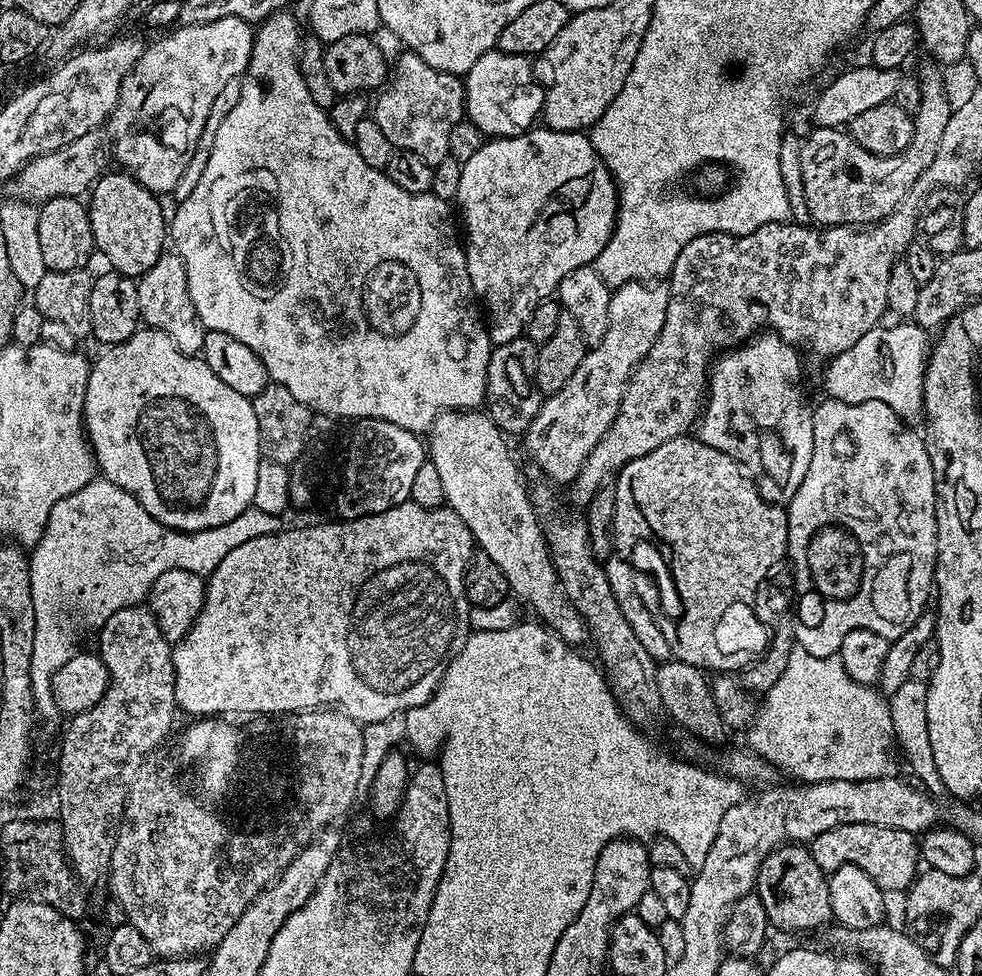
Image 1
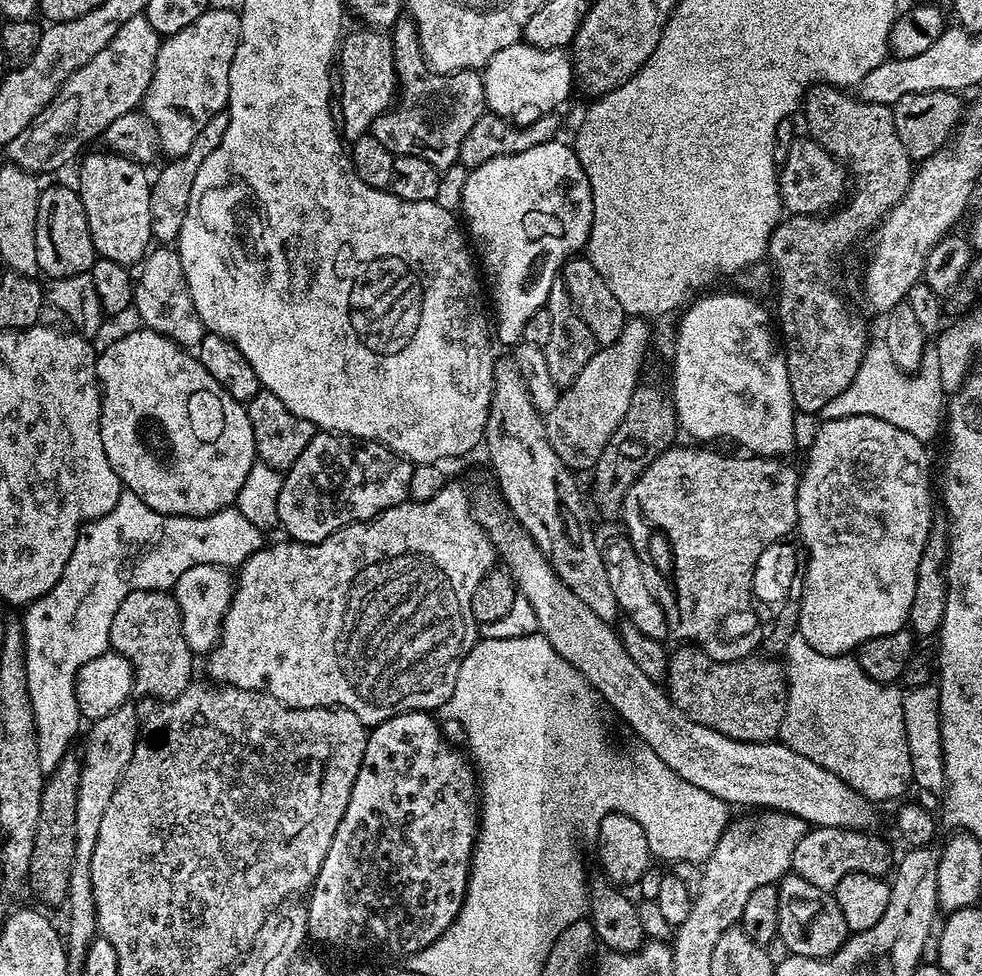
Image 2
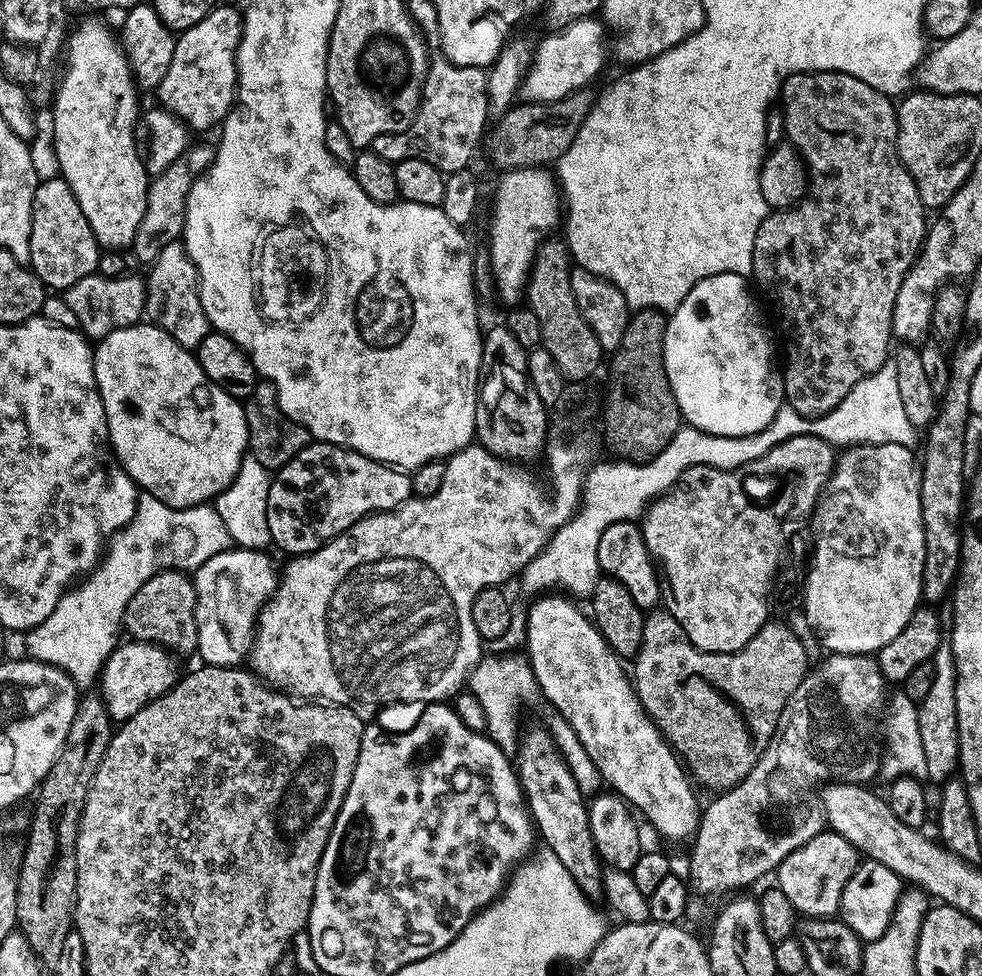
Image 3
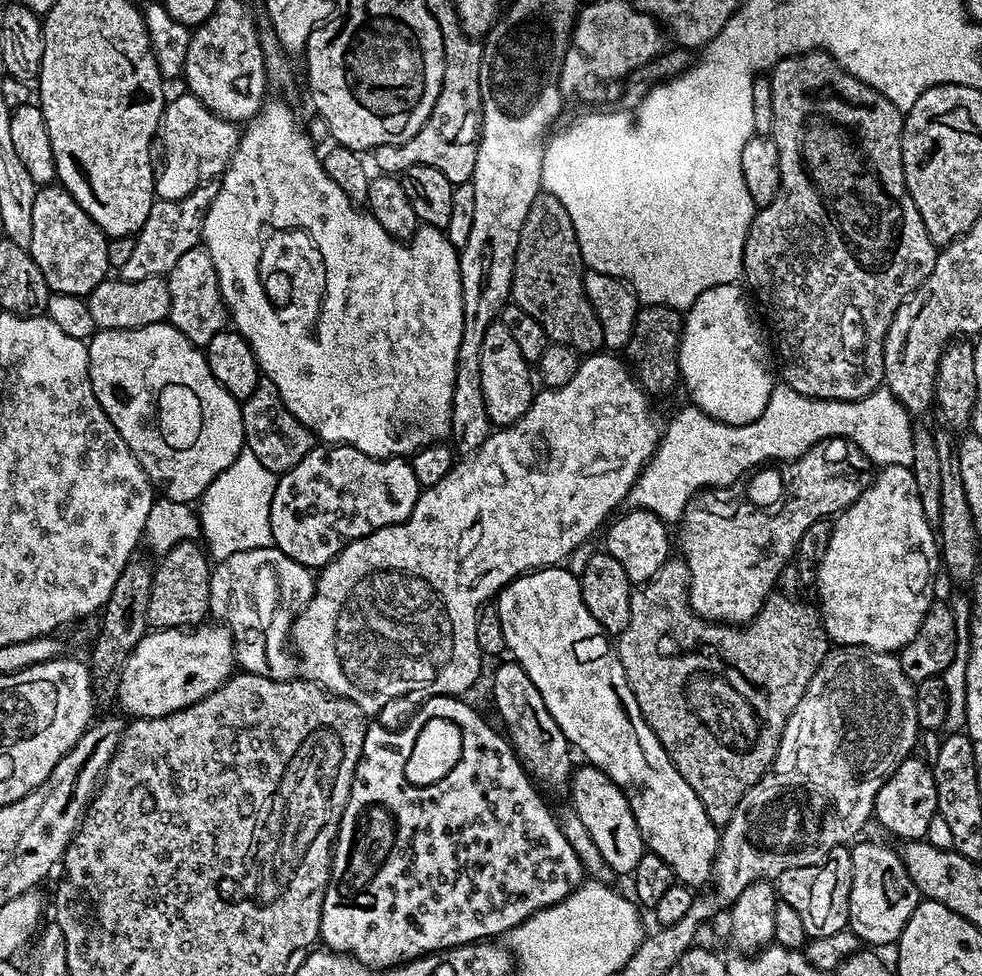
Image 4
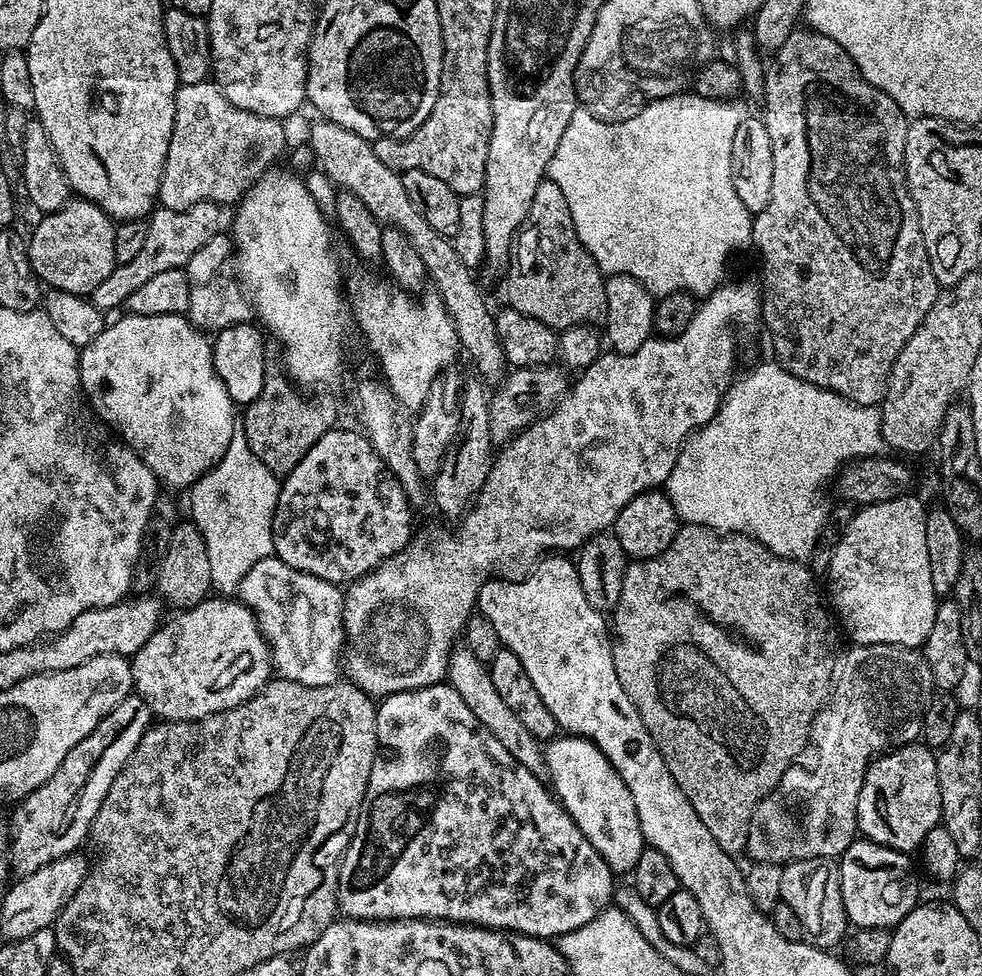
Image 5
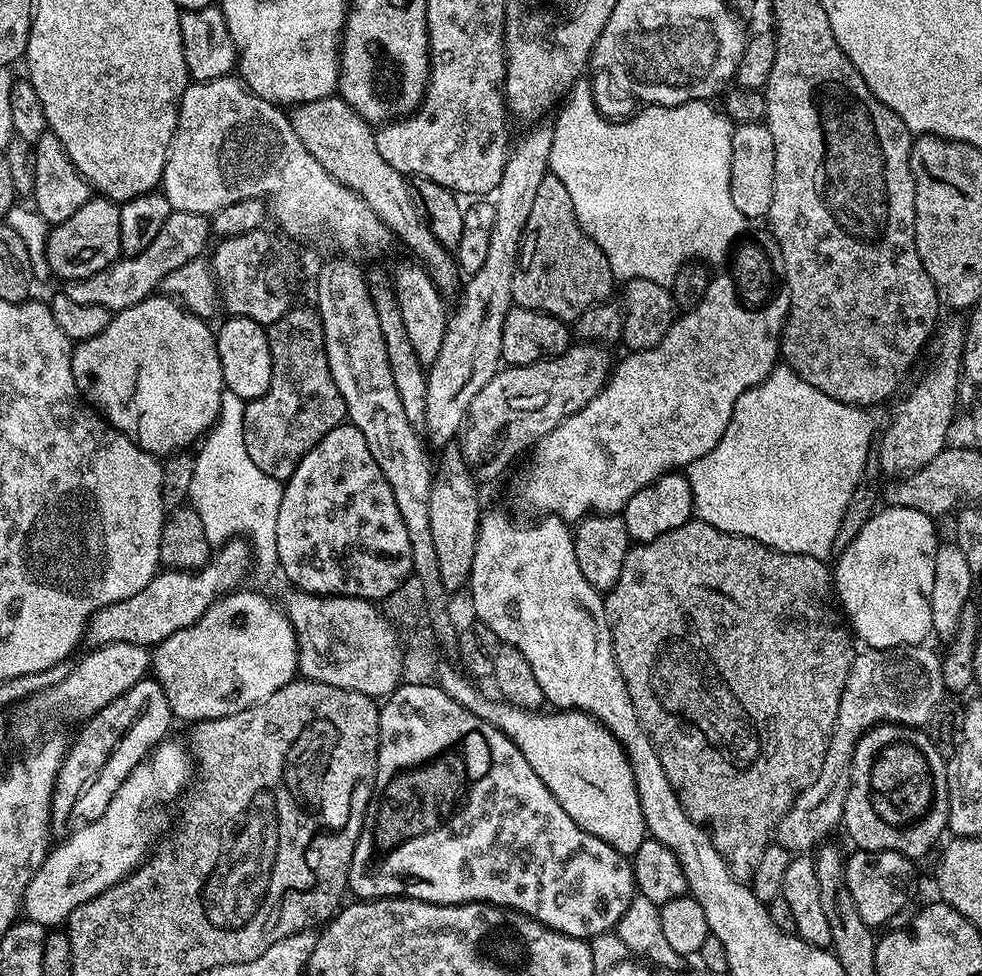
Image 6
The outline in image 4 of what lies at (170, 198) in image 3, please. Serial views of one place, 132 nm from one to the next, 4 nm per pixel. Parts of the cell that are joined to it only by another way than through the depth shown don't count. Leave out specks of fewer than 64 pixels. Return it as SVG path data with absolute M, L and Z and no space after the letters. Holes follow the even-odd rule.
M209 182L198 186L181 200L153 199L150 214L146 214L146 222L135 235L134 250L130 253L126 266L122 266L118 270L119 279L167 277L174 262L178 262L178 258L182 258L182 254L186 254L186 250L195 248L201 243L206 210L210 206L210 202L214 202L219 189L219 183Z

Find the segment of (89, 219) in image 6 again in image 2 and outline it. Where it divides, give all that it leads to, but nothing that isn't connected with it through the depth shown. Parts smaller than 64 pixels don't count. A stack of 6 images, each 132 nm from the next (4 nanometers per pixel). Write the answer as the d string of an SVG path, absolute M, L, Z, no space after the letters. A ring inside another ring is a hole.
M56 184L53 188L45 187L41 191L36 219L36 245L38 266L45 277L57 280L91 273L98 253L92 241L84 204L75 187L67 188L64 184Z

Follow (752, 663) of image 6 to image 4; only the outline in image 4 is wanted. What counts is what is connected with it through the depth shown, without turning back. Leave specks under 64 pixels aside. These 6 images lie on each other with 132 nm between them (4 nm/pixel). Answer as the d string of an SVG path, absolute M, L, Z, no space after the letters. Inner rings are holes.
M668 559L658 574L654 574L654 578L633 591L630 598L630 622L626 622L626 630L618 633L617 640L620 641L617 644L615 641L614 651L622 662L622 670L626 670L628 685L638 702L638 710L642 710L642 718L646 718L658 742L662 742L678 774L682 774L682 778L690 782L690 790L698 794L698 802L702 802L702 810L706 810L706 818L710 818L710 822L717 826L730 822L746 790L750 790L770 771L782 739L782 730L794 706L798 706L802 694L806 694L810 678L814 678L818 666L830 651L830 641L821 613L813 605L812 608L800 600L773 594L756 616L760 619L760 624L766 624L762 626L766 636L776 640L774 654L780 654L774 656L774 678L766 682L762 676L758 678L758 682L770 690L770 706L756 706L748 696L760 692L762 688L738 666L734 666L714 644L704 642L698 636L694 642L694 620L700 615L692 611L688 604L688 567L683 559Z

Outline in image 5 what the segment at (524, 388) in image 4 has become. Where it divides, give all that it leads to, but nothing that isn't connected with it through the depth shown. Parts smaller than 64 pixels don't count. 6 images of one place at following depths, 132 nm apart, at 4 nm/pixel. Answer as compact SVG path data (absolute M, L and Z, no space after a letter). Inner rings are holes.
M320 118L317 121L308 136L307 143L316 156L318 168L334 185L360 198L362 204L381 225L397 228L402 234L406 234L406 238L410 238L427 279L436 280L435 291L452 315L452 325L456 328L460 347L466 356L468 352L469 358L472 359L477 372L475 375L483 378L489 385L499 385L506 375L506 361L502 354L502 346L498 342L493 309L488 309L488 304L484 301L475 278L472 277L475 276L473 269L467 268L462 258L458 258L458 250L452 245L451 239L438 234L430 227L430 222L422 218L414 202L410 202L406 186L402 186L400 173L390 170L390 166L380 161L369 141L329 120Z

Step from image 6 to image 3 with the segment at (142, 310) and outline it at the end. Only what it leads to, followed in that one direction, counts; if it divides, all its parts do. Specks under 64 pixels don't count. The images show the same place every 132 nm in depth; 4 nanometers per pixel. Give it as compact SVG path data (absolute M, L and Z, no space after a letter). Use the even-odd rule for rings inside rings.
M141 322L106 334L104 339L95 345L92 361L94 362L96 385L100 391L102 406L106 410L108 443L112 454L126 470L129 478L135 482L140 492L150 493L154 498L166 502L166 506L171 508L193 508L196 504L215 501L216 497L222 494L222 490L226 490L226 486L230 486L230 482L234 482L240 469L240 463L248 452L248 427L244 417L243 403L235 400L230 394L226 394L226 390L222 390L217 384L212 383L202 370L199 360L189 349L178 346L178 342L174 342L174 338L170 338L170 334L166 334L166 330L162 330L157 324Z

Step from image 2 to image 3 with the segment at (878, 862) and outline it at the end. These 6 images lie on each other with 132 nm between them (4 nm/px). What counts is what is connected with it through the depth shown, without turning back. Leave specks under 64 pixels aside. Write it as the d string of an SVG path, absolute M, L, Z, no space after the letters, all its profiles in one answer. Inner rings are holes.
M831 830L820 832L806 846L798 846L780 863L774 873L774 884L790 898L797 913L804 918L828 918L833 915L834 906L839 905L842 890L850 882L858 863L856 848L842 834Z

